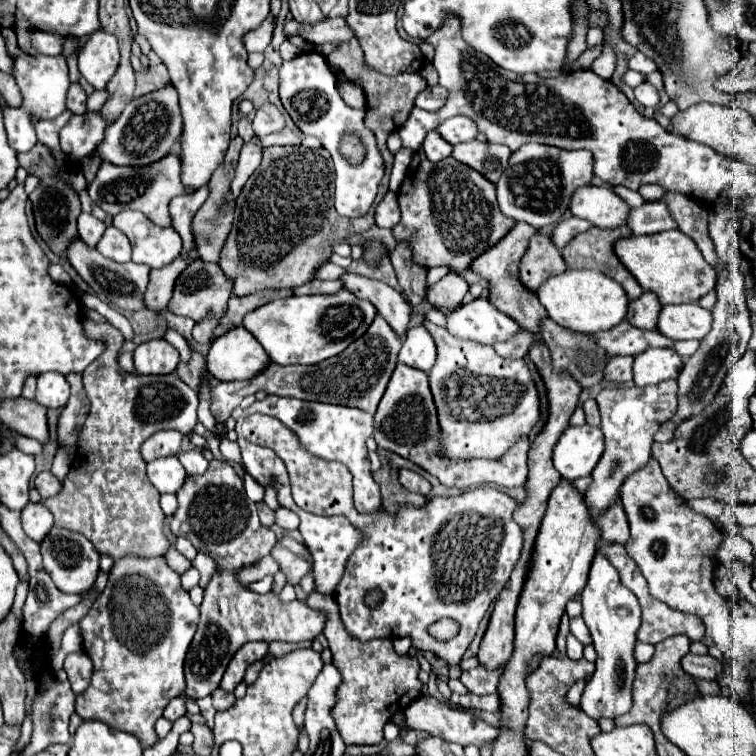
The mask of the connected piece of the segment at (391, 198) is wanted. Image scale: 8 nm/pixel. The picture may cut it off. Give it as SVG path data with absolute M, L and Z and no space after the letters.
M389 190L385 198L379 202L379 206L375 208L375 224L381 228L393 228L399 222L399 218L401 214L397 204L397 194Z

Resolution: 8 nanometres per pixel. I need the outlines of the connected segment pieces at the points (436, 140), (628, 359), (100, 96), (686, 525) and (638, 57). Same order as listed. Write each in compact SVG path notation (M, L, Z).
M429 132L423 142L423 150L431 162L439 162L439 160L451 156L453 146L447 146L447 142L443 138L439 138L437 132Z
M613 356L605 368L605 380L609 382L631 382L633 380L633 356Z
M95 90L89 98L87 98L87 112L99 112L101 106L107 100L107 92L105 90Z
M651 458L651 462L645 468L641 468L639 472L633 472L623 482L623 486L621 486L621 504L623 504L623 510L627 514L629 526L631 526L631 538L627 540L625 550L637 562L637 566L643 572L643 576L647 578L651 596L663 600L673 610L695 614L699 618L705 618L717 606L725 604L725 598L719 596L715 592L715 586L713 586L715 550L721 546L725 536L723 536L723 532L719 528L715 530L715 524L709 518L705 518L703 514L693 512L687 506L687 500L679 498L679 494L675 494L671 490L667 478L661 474L659 462L655 462Z
M635 52L635 54L631 56L629 68L635 70L635 72L641 72L641 74L649 74L649 72L655 72L655 70L657 70L655 62L651 62L651 60L649 60L645 54L641 54L641 52Z

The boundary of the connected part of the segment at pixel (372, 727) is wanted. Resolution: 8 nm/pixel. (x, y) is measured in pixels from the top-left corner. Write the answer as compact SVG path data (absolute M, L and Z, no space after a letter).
M311 594L307 604L315 610L327 612L325 638L333 652L333 664L343 676L343 684L337 690L337 706L333 708L333 718L343 736L345 744L379 744L383 740L383 726L393 718L393 714L405 710L415 698L421 696L419 660L411 656L399 656L393 650L391 640L371 640L359 642L347 634L341 622L339 608L333 596Z

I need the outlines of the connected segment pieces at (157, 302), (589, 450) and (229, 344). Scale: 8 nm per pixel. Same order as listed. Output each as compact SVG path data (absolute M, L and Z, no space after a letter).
M191 250L187 258L179 256L179 258L175 258L175 262L171 262L169 266L159 268L159 270L151 270L151 274L149 274L149 286L147 286L145 300L143 300L143 304L145 304L147 310L161 312L161 310L169 304L177 276L179 276L181 270L183 270L187 264L191 264L195 258L197 258L197 252Z
M569 426L553 448L553 466L565 480L589 476L603 454L601 428Z
M243 326L215 338L207 354L207 372L217 380L249 380L267 364L267 352Z

